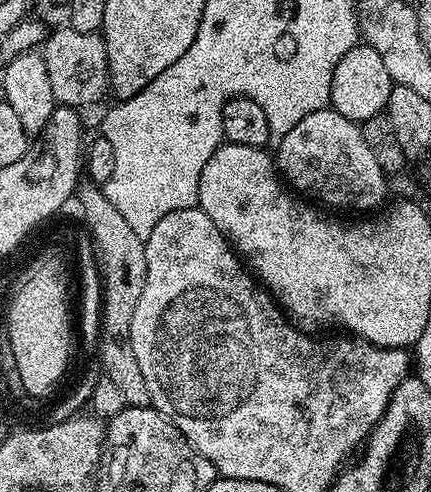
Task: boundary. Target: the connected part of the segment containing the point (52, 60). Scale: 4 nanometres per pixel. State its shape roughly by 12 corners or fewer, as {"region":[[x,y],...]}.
{"region":[[52,28],[41,46],[60,106],[109,93],[99,33]]}

